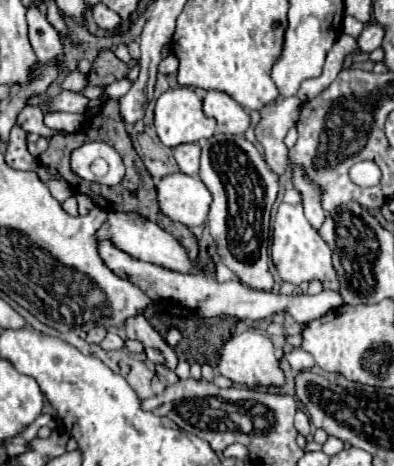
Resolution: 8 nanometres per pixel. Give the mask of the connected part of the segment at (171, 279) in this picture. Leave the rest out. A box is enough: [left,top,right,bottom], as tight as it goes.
[99,239,343,323]

